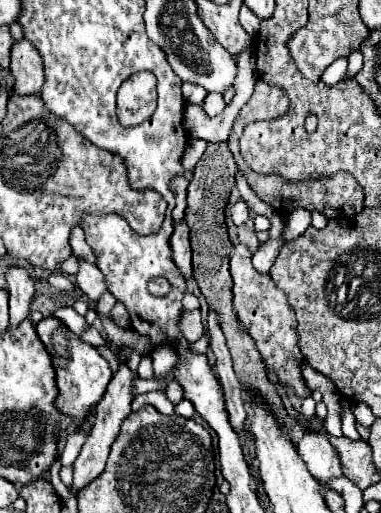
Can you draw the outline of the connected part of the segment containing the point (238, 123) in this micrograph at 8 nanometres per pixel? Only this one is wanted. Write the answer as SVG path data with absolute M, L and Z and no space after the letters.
M257 81L255 85L255 93L251 95L251 99L243 105L243 109L239 111L237 119L235 119L235 129L231 129L229 135L229 151L235 157L235 163L241 167L243 159L239 153L239 137L241 131L247 123L253 121L263 121L263 119L275 119L284 115L288 111L289 99L287 95L281 91L281 87L269 85L265 81Z

